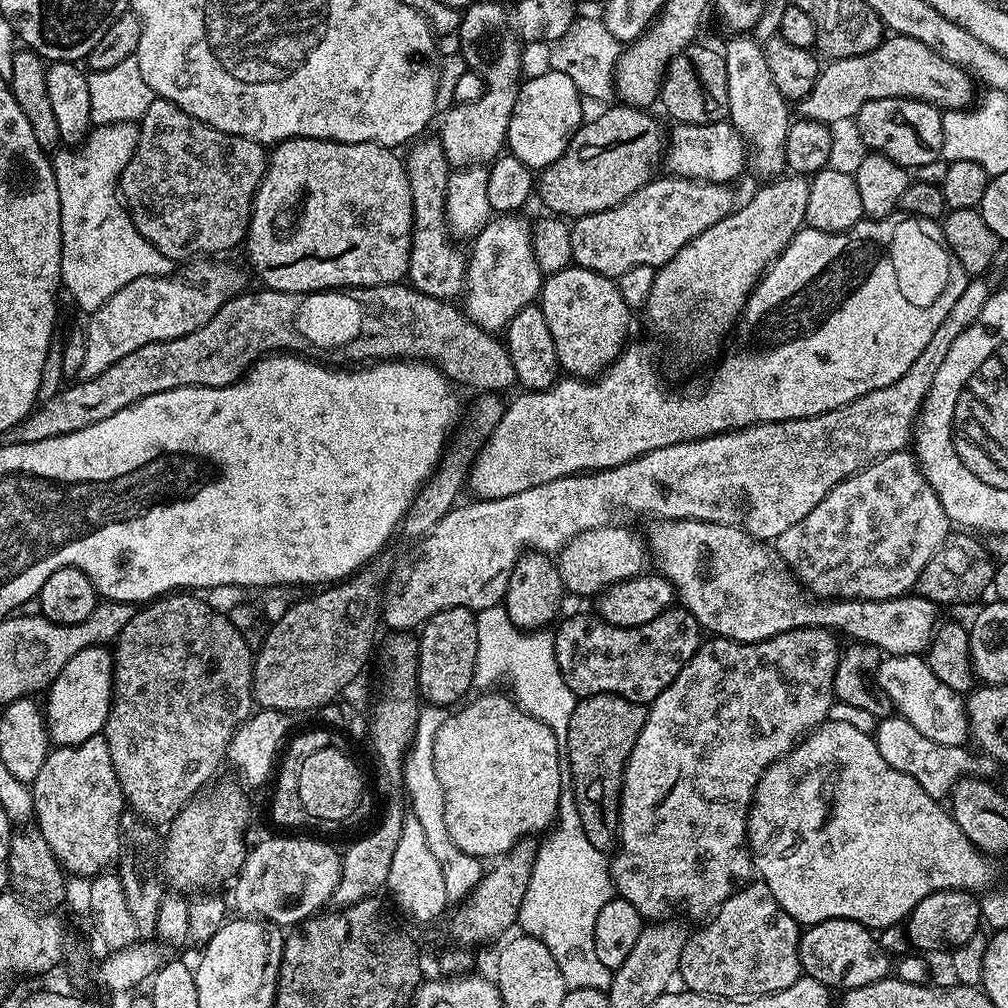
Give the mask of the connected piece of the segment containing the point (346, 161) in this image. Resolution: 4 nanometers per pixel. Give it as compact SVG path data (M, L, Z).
M295 136L289 140L281 140L271 149L268 157L268 168L264 171L262 182L256 191L256 197L252 199L252 216L248 219L248 234L242 245L243 251L248 251L248 264L260 275L260 284L265 288L282 290L283 292L324 292L327 288L369 288L379 284L398 284L408 275L408 263L410 262L410 246L412 245L412 199L410 198L410 182L408 170L403 159L396 157L397 153L391 148L384 148L381 144L343 144L333 140L319 140L318 138L302 138Z

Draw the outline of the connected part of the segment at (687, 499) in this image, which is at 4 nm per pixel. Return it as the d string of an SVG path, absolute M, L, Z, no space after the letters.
M984 278L969 279L966 290L962 290L961 297L958 298L958 302L954 302L954 307L950 309L950 314L946 314L946 319L942 322L942 326L938 326L938 330L934 330L934 335L930 338L930 346L926 346L926 350L922 350L922 354L918 354L918 358L914 360L914 366L910 366L910 370L906 370L906 374L902 374L902 378L898 378L898 382L894 382L890 386L882 386L882 390L874 390L854 402L843 404L841 408L835 408L826 414L818 414L810 418L802 418L801 420L779 420L769 424L755 424L749 428L738 428L734 432L719 432L717 436L707 436L704 440L684 440L682 443L675 444L674 446L662 446L658 450L644 452L638 458L634 458L617 468L602 468L599 472L577 474L567 476L566 478L554 478L554 482L546 482L542 486L534 486L530 490L522 490L522 494L510 494L506 498L494 498L493 500L476 498L471 501L473 504L462 505L463 503L461 503L459 506L452 507L450 511L440 517L439 522L427 533L428 537L421 542L420 549L416 552L416 557L409 564L402 565L397 572L393 571L389 575L386 587L382 592L383 623L385 625L389 624L392 630L416 630L430 618L434 618L434 614L438 614L442 610L470 608L473 612L477 613L487 608L497 607L503 601L506 594L508 579L514 570L516 561L520 559L523 553L531 550L545 554L559 554L575 536L582 534L586 530L628 526L633 523L631 520L636 520L639 516L652 516L651 519L653 521L701 520L702 522L725 524L726 526L740 528L743 532L748 532L751 536L756 537L757 540L775 542L782 534L782 530L790 530L790 526L794 526L794 522L802 522L802 518L806 518L806 514L810 514L810 510L814 510L814 506L818 506L818 502L822 502L822 498L826 498L826 494L830 494L830 490L834 490L834 486L838 486L838 482L842 482L855 472L861 472L867 464L872 464L883 456L888 456L892 452L905 451L913 443L914 429L920 410L924 406L924 399L930 390L930 386L934 386L934 378L937 377L938 370L941 369L942 362L946 359L948 351L950 351L950 346L954 346L958 336L965 332L969 326L979 321L982 314L982 306L986 306L990 295L990 287L988 288L986 281L987 279Z

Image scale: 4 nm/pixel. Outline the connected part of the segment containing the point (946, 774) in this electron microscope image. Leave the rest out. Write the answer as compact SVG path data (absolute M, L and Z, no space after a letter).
M889 714L877 723L874 729L874 739L878 746L878 754L886 758L886 762L894 770L902 770L902 774L910 774L930 798L943 801L951 793L952 788L962 778L967 776L991 777L991 772L998 765L991 756L981 754L968 746L942 746L938 742L930 742L926 734L918 734L910 722L906 722L899 714Z

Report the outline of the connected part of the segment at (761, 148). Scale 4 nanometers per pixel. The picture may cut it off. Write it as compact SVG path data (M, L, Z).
M736 34L729 40L732 41L722 48L728 87L728 120L748 145L751 171L753 168L763 178L779 177L786 168L789 101L784 99L782 90L774 86L761 41L748 34Z

